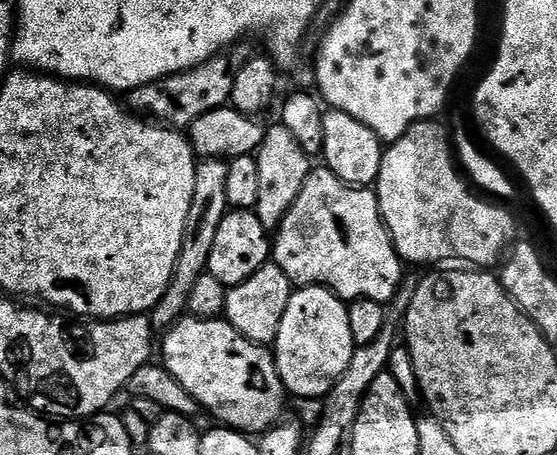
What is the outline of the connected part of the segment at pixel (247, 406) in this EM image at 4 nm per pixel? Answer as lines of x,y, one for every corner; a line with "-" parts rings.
185,315
173,324
172,328
163,334
164,337
164,368
194,395
201,410
213,413
221,426
238,429
245,435
259,435
266,429
272,428
281,420
284,409
286,390
280,372
276,369
275,356
265,346
255,345
247,341
226,319
209,319

